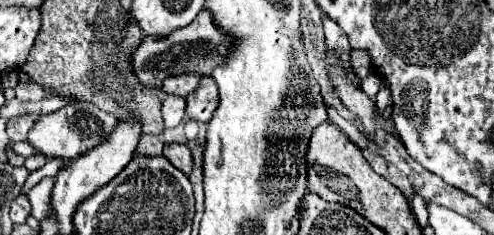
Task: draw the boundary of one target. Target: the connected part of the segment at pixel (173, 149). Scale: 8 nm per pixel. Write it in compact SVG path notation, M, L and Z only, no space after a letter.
M168 144L164 148L164 156L178 168L182 170L186 176L190 176L192 172L192 152L188 148L188 144Z

